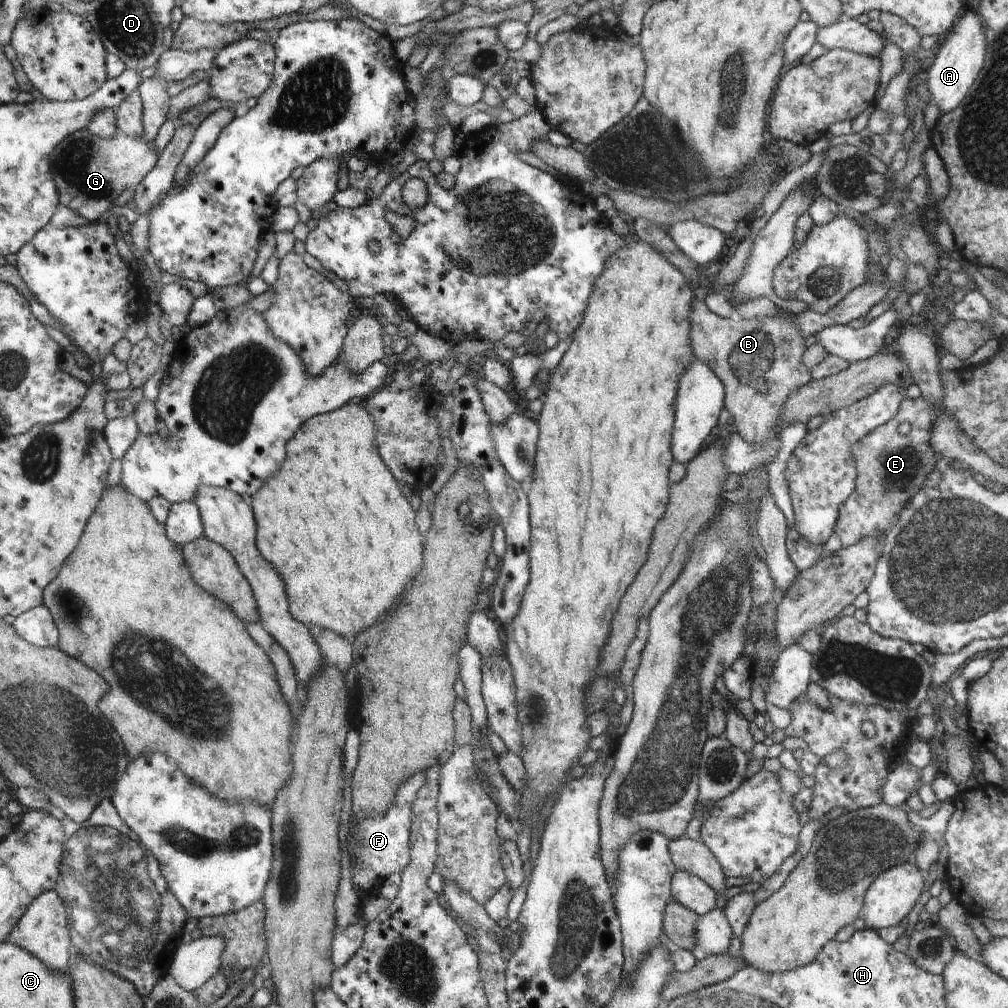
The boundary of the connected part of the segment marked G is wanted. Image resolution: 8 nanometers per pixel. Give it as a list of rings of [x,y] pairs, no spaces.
[[[87,128],[72,132],[68,138],[60,142],[52,154],[50,154],[50,172],[52,172],[53,180],[56,180],[56,190],[60,192],[60,202],[83,216],[90,223],[101,220],[104,212],[114,206],[114,201],[120,196],[123,190],[130,188],[133,191],[142,183],[147,175],[160,162],[158,150],[155,142],[146,140],[144,136],[126,136],[119,133],[112,140],[102,140],[98,136],[90,133]]]

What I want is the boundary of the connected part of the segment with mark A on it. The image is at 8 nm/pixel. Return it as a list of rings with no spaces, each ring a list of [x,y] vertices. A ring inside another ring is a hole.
[[[968,9],[954,30],[948,34],[946,42],[940,46],[938,54],[928,69],[926,85],[930,92],[931,102],[938,107],[940,114],[952,114],[964,100],[972,82],[978,77],[978,72],[986,60],[986,38],[982,18],[973,9]]]

